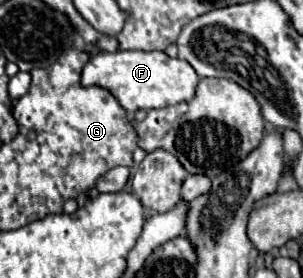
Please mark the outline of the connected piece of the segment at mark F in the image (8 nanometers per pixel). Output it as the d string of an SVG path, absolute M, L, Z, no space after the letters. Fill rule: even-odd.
M102 51L98 55L92 55L82 71L84 87L98 85L112 91L112 95L128 113L190 101L196 95L198 83L200 77L188 61L170 59L164 51Z

